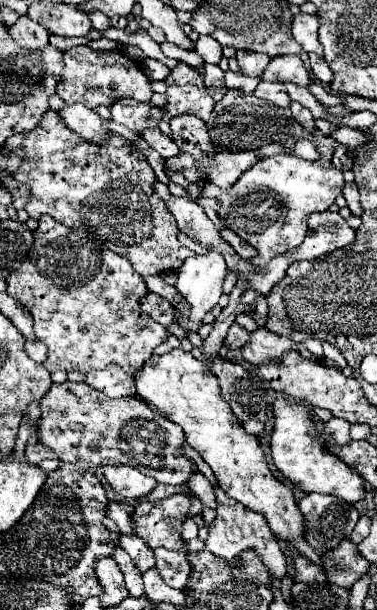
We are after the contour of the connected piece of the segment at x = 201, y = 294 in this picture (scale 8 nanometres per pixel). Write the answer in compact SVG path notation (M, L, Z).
M206 249L204 255L194 255L194 257L188 257L184 261L184 265L178 269L178 281L176 281L176 289L180 291L180 295L192 305L192 311L190 311L190 317L184 319L178 311L176 311L176 323L182 325L188 333L190 331L198 331L200 323L202 323L202 317L214 307L218 305L218 299L222 295L222 285L224 285L224 279L226 279L226 261L222 261L222 253L218 253L216 249Z

